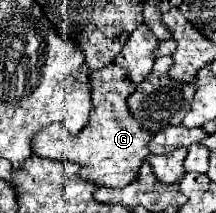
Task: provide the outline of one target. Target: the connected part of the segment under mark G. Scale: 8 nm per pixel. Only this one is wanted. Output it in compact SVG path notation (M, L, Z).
M111 64L89 75L91 90L91 111L89 124L77 134L71 136L61 124L51 124L43 128L33 140L35 156L75 162L81 166L81 176L95 180L99 186L123 188L135 180L139 168L149 156L151 134L131 116L127 108L127 96L135 90L135 84L127 76L127 68Z

